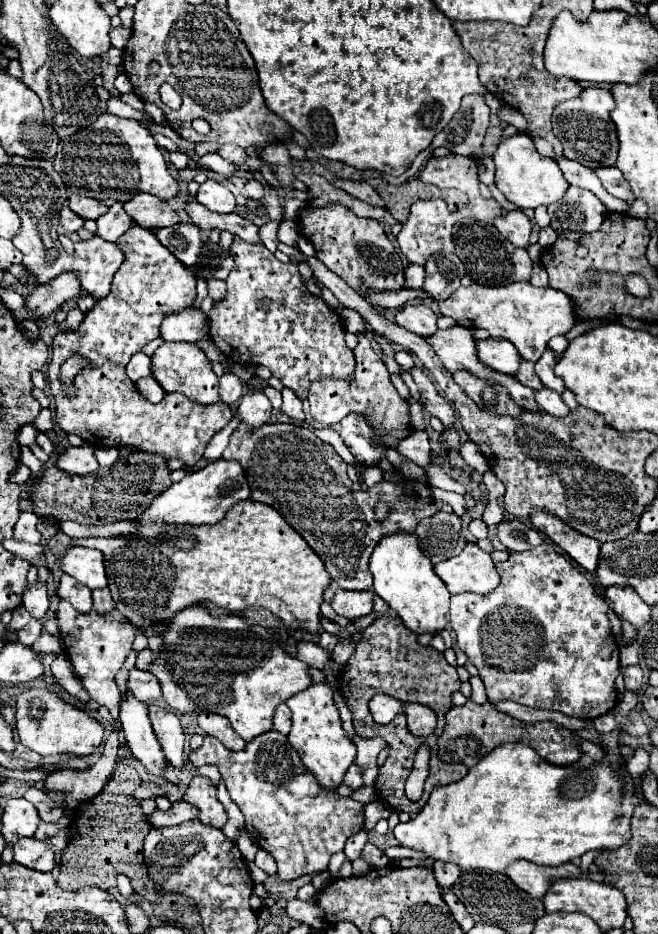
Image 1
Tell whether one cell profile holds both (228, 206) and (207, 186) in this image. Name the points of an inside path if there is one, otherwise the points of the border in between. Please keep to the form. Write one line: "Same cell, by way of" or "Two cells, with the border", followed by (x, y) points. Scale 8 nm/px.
Same cell, by way of (218, 199)

